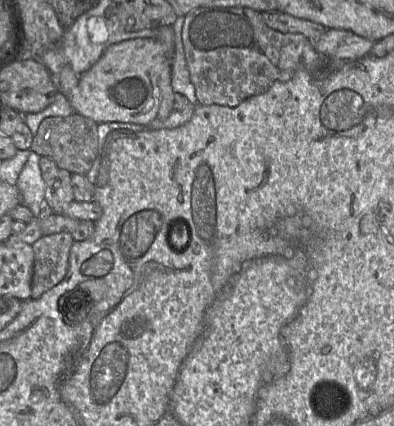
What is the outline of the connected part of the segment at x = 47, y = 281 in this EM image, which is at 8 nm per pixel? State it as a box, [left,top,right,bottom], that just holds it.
[31,232,73,299]

